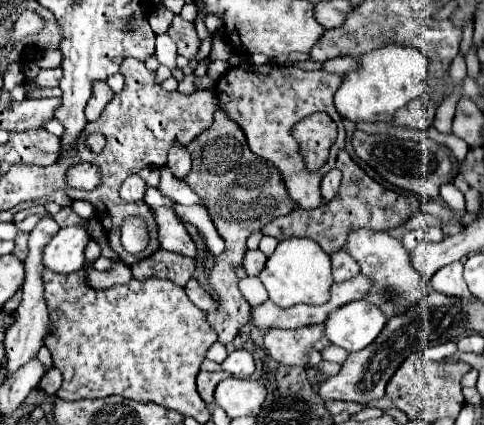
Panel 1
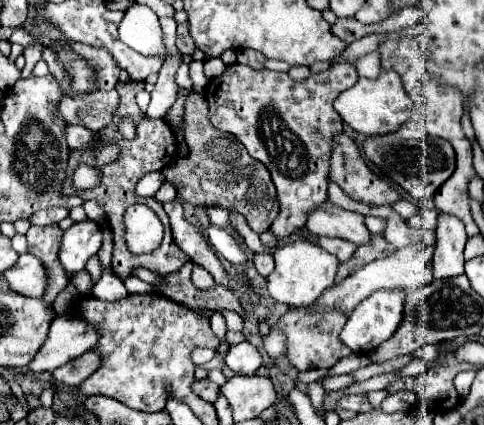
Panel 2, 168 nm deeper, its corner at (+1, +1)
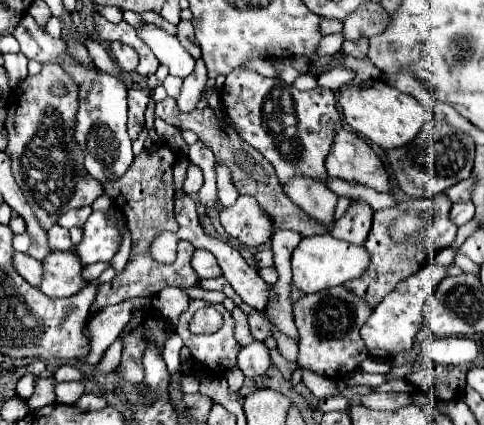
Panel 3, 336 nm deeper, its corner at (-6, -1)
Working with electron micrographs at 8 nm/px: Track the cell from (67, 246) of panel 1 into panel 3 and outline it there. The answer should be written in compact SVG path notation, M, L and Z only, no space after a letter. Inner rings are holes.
M93 212L83 226L83 240L75 248L83 266L95 262L111 262L119 246L119 232L109 226L103 212Z

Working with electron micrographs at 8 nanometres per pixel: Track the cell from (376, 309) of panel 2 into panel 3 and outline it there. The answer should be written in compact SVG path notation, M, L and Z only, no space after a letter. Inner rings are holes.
M433 262L425 264L417 274L411 274L411 278L405 278L403 282L399 282L399 286L395 286L395 290L391 294L387 294L387 298L383 298L383 302L379 302L379 306L373 308L369 320L361 326L361 338L369 350L369 354L373 358L391 358L401 350L407 350L413 346L415 342L415 334L423 324L423 304L425 298L431 296L437 288L437 284L447 276L447 266L437 266Z

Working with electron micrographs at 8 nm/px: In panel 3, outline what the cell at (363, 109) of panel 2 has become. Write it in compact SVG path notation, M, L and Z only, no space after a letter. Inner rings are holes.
M371 82L343 90L339 94L339 106L347 124L361 136L379 144L383 150L405 146L409 140L415 138L419 128L433 116L427 108L423 108L419 100L415 100L409 94L401 94L399 90L383 82Z

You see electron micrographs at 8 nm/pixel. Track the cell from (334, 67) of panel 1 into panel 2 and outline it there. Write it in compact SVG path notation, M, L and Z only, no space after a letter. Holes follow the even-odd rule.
M372 52L372 54L366 54L362 58L358 58L354 62L356 70L360 76L366 76L366 78L378 78L380 76L380 56L378 52Z

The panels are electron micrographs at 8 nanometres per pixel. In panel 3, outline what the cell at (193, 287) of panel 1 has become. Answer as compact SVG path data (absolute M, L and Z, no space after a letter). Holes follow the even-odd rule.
M195 250L191 266L199 278L219 278L221 276L221 268L219 268L215 256L207 250Z

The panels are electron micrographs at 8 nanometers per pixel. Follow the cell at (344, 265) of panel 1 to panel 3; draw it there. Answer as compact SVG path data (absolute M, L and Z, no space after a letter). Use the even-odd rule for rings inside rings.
M355 200L347 214L335 222L335 226L331 228L331 236L351 242L355 246L363 246L371 230L371 220L373 220L371 208L363 200Z

